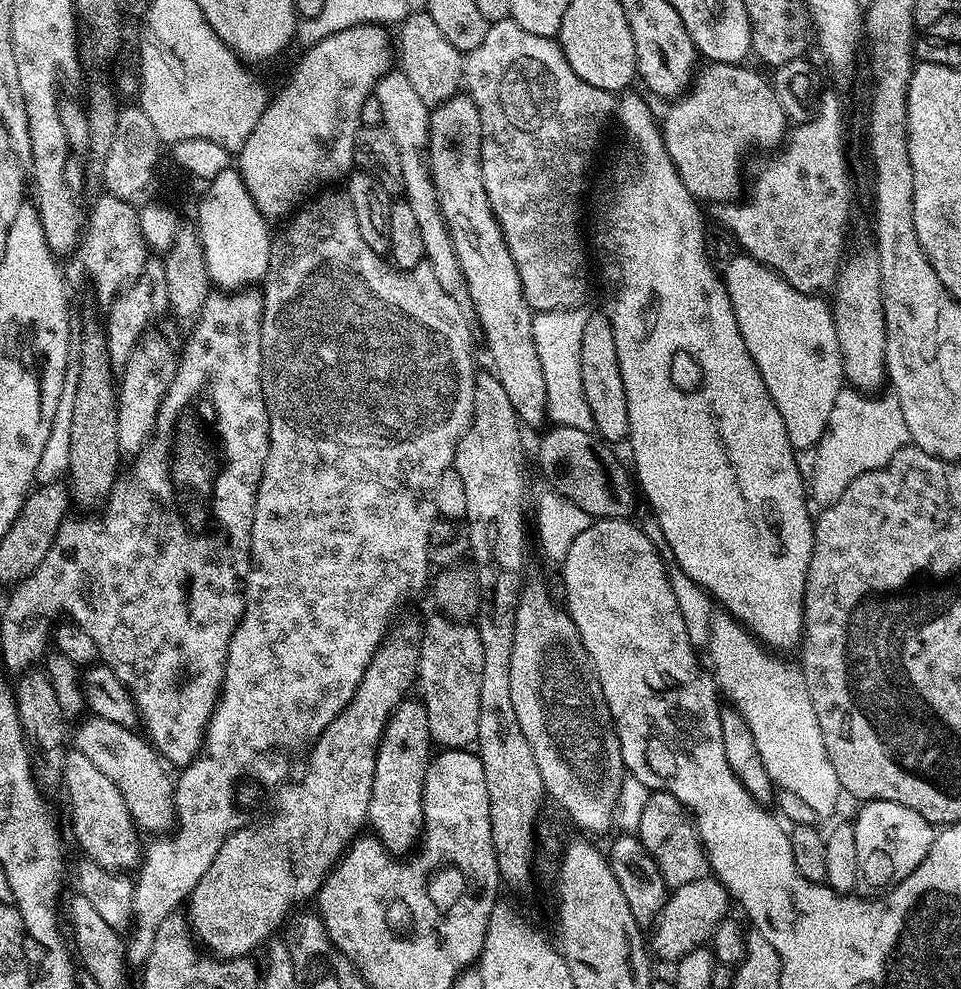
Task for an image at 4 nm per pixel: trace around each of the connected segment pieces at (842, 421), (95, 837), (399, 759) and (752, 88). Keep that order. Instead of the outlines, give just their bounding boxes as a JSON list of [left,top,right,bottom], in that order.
[[810,386,909,506],[62,750,142,872],[368,699,434,858],[662,63,790,206]]

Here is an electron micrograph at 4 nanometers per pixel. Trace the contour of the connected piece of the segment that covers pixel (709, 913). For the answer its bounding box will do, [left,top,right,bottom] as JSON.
[650,878,729,962]

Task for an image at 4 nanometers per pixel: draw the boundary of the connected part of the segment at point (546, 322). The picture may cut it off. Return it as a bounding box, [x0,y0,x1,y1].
[532,306,595,433]

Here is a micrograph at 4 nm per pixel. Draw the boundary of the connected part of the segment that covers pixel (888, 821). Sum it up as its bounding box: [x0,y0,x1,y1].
[854,800,937,894]

